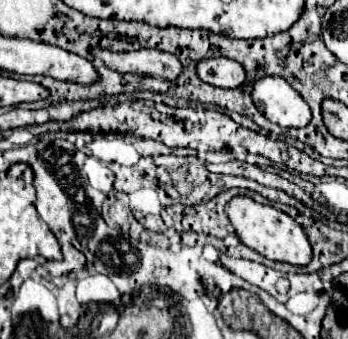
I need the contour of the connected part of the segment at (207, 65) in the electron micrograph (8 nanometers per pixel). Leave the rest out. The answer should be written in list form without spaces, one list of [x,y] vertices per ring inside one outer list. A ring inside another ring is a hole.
[[[211,57],[197,61],[197,75],[201,81],[213,87],[227,87],[227,89],[235,89],[245,81],[243,67],[227,57]]]

